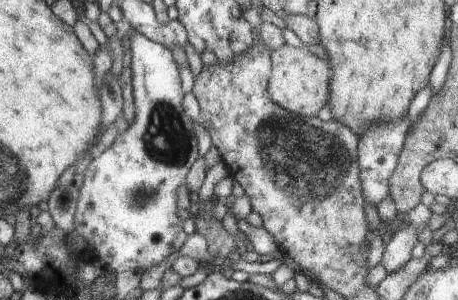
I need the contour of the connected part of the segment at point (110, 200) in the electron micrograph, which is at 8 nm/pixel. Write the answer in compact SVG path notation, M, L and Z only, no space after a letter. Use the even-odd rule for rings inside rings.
M132 31L130 41L130 55L132 55L132 57L130 57L131 65L129 67L132 72L131 82L136 113L128 129L124 132L119 132L112 146L101 149L94 154L93 158L89 161L85 171L85 178L79 191L79 198L77 199L77 206L73 215L73 224L75 225L76 233L80 233L80 235L84 237L84 241L86 241L86 253L90 251L94 259L102 259L102 263L106 265L106 269L112 271L111 273L134 271L142 274L144 271L148 271L150 267L162 263L168 255L172 255L175 251L178 252L188 237L182 228L183 222L180 221L180 217L178 217L178 189L180 189L180 185L185 182L190 168L199 157L194 133L196 123L186 116L182 108L182 100L185 94L182 92L180 73L178 73L178 67L172 57L172 52L166 46L148 39L140 32Z

